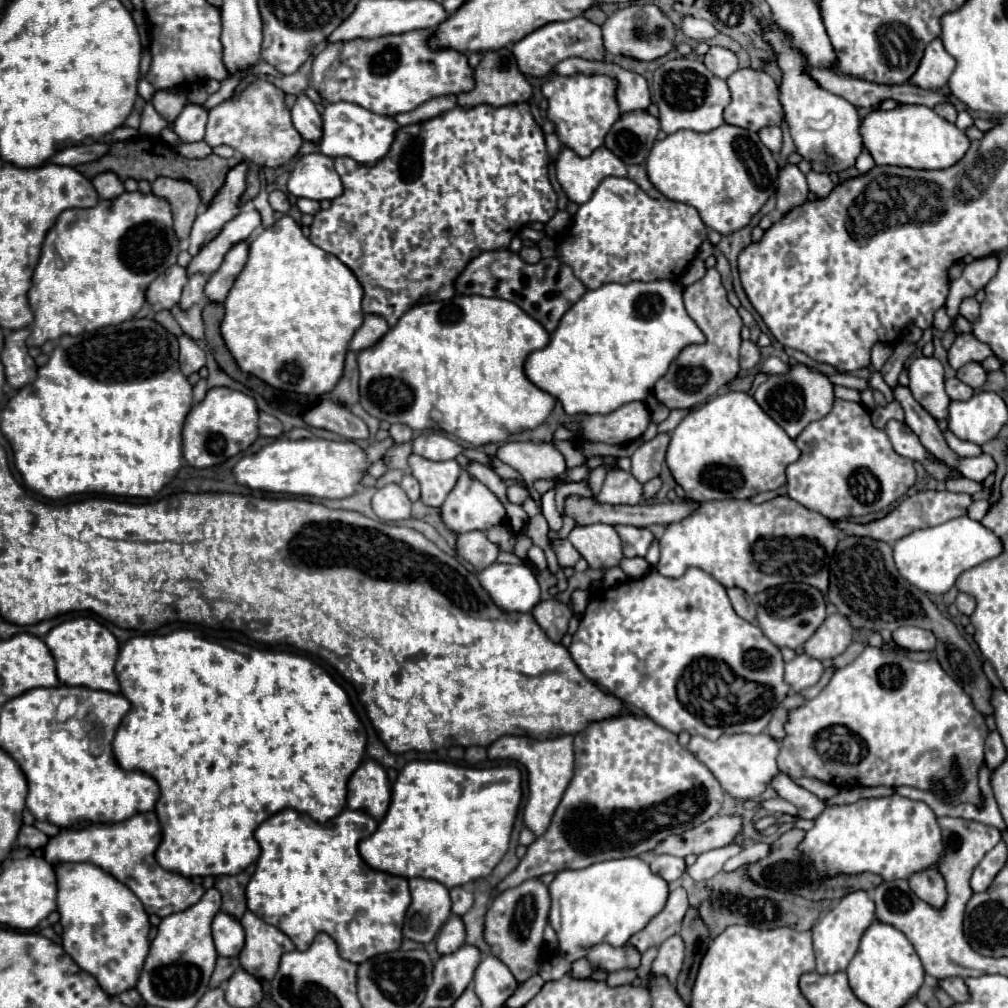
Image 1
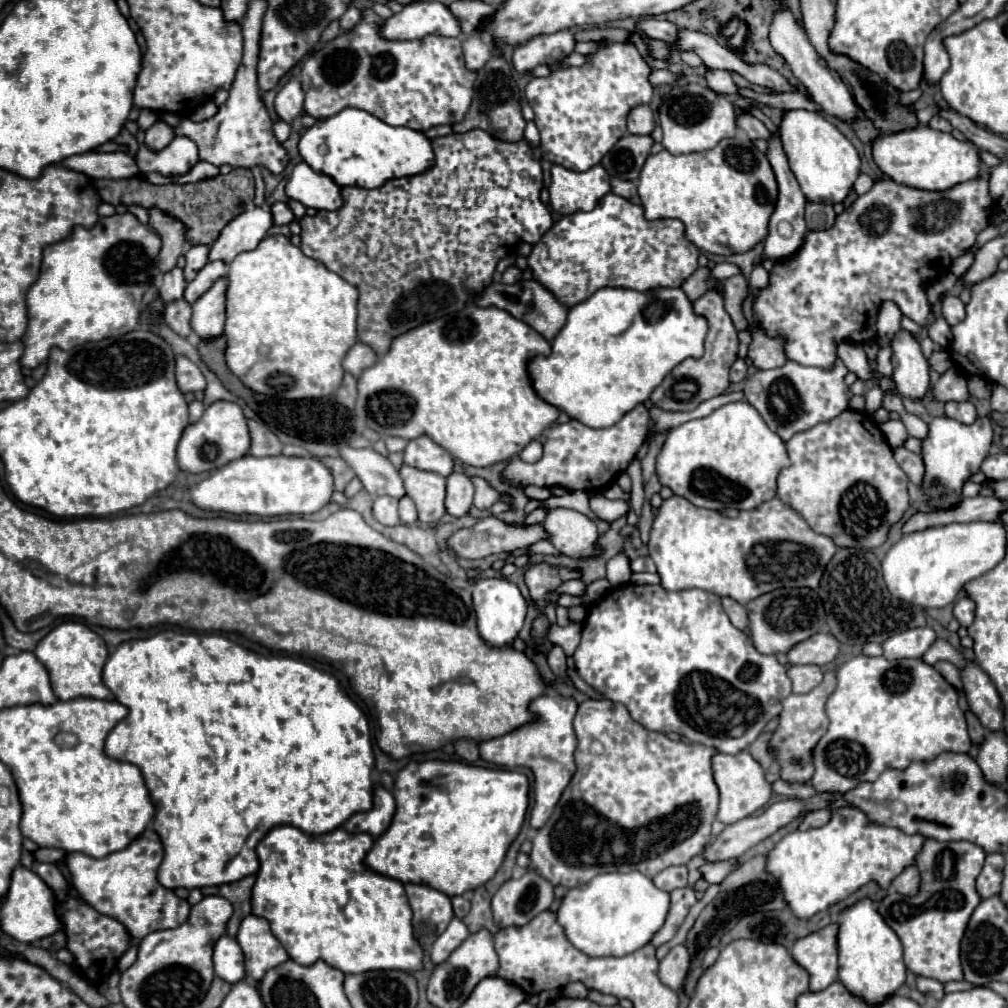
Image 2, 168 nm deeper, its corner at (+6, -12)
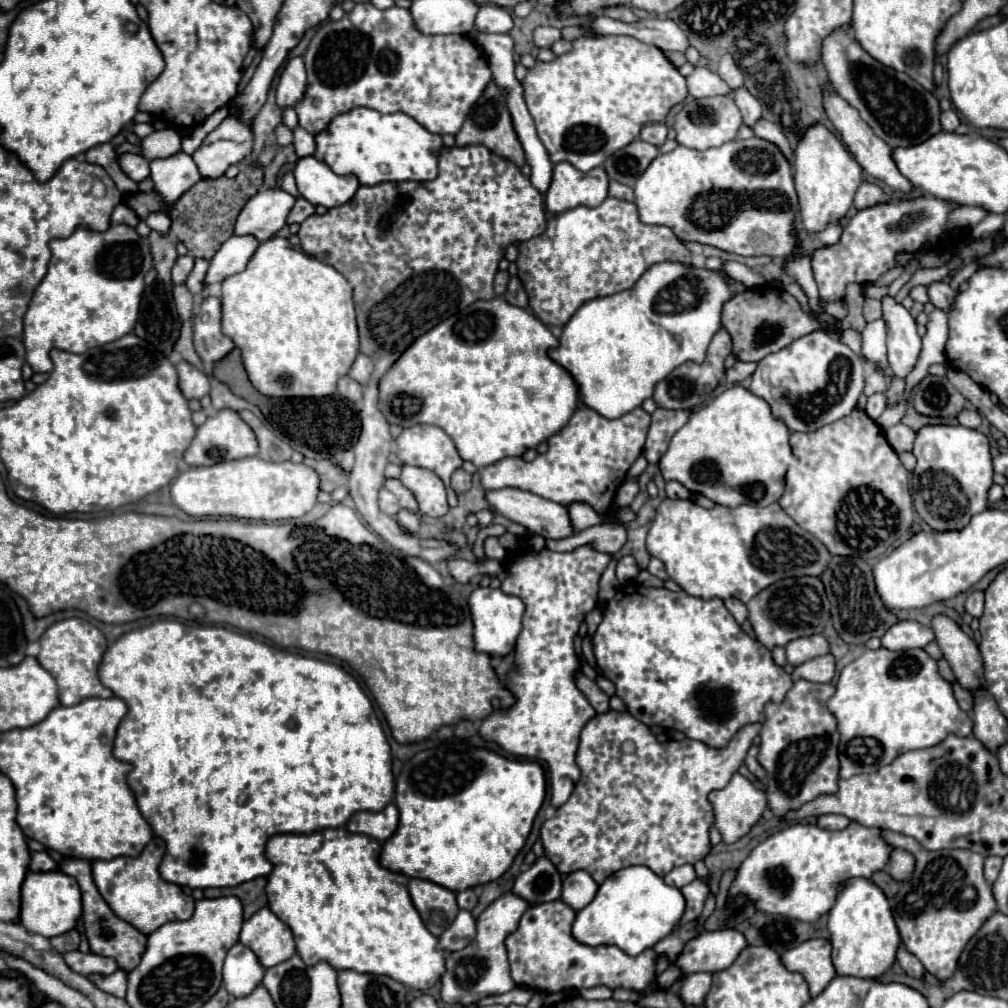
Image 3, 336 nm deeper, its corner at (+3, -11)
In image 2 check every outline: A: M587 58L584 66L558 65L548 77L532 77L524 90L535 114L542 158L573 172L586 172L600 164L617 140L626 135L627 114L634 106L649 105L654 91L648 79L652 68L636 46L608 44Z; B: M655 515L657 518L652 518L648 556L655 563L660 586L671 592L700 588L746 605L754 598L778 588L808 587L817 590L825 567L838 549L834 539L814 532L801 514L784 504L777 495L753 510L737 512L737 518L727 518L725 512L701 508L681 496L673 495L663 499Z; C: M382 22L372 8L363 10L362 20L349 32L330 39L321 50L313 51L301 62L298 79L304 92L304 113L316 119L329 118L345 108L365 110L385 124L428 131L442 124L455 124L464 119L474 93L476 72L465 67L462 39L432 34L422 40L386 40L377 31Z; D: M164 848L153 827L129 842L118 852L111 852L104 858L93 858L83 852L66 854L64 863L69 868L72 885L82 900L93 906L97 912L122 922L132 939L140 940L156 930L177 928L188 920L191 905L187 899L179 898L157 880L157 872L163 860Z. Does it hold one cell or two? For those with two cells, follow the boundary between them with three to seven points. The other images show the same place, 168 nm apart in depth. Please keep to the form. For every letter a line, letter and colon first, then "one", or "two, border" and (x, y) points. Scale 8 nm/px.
A: one
B: one
C: one
D: one

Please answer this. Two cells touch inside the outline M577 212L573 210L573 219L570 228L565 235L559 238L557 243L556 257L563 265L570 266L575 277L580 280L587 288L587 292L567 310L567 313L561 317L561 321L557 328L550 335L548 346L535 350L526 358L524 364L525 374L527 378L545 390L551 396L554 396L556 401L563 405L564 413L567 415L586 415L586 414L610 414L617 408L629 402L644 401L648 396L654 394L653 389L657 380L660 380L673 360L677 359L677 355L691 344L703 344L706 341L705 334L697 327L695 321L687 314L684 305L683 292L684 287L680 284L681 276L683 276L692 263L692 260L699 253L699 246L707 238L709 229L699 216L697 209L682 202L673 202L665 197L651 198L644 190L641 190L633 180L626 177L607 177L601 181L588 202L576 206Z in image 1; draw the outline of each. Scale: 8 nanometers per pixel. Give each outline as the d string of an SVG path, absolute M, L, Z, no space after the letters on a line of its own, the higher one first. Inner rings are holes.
M607 177L601 181L588 202L576 206L573 219L565 235L559 238L556 257L563 265L570 266L575 277L589 290L615 282L679 281L699 253L699 246L707 238L709 229L697 209L665 197L651 198L633 180L626 177Z
M655 280L654 282L633 281L626 284L611 282L603 284L603 286L593 290L588 289L577 303L571 306L571 309L567 310L567 313L561 317L561 321L557 325L556 330L550 335L548 346L535 350L526 358L524 369L527 378L529 378L535 386L538 386L541 390L545 390L545 392L554 396L556 401L561 402L565 409L564 413L566 412L567 415L571 416L577 414L610 414L624 404L629 404L629 402L646 400L648 396L654 394L653 389L657 380L660 380L662 376L666 374L670 364L673 363L673 360L677 359L677 355L680 354L686 346L691 344L703 344L706 341L705 334L701 332L701 329L697 327L695 321L687 314L683 300L683 292L684 287L682 284L680 284L679 281L671 280Z

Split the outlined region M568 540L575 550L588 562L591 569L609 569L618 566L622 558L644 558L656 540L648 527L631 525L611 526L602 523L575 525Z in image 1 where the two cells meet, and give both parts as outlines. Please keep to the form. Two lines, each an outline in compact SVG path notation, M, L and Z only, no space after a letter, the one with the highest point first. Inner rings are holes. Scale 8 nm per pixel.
M575 525L569 532L568 540L591 569L613 568L624 558L621 539L611 525Z
M618 525L614 528L621 539L624 558L644 558L656 540L648 527Z

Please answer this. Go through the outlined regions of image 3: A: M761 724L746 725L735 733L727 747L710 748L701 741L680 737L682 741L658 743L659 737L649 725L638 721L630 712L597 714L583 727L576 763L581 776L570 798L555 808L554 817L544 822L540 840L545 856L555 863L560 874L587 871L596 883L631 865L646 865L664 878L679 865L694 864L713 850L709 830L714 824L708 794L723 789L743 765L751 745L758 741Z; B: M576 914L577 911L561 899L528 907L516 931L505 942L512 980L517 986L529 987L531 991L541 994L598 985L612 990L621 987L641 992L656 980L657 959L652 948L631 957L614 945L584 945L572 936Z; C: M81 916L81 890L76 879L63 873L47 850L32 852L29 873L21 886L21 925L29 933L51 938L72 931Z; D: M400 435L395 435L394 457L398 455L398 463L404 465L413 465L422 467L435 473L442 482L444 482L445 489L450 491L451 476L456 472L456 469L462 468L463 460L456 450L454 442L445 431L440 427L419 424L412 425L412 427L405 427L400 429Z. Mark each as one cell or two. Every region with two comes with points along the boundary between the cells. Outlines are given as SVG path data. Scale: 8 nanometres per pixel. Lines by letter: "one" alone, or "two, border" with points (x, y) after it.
A: one
B: one
C: two, border (58, 868), (50, 871), (29, 871)
D: one

